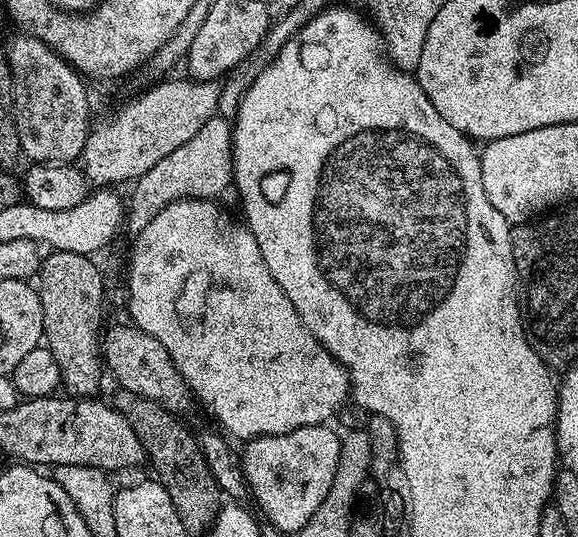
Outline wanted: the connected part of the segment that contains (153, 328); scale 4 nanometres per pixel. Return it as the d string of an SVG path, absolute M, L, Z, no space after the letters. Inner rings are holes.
M177 200L160 210L139 236L133 237L134 249L130 252L130 269L126 272L126 308L130 311L129 319L134 327L144 334L156 338L160 346L168 350L176 370L186 381L186 387L195 397L198 396L214 411L219 422L227 428L231 437L239 436L242 442L255 440L258 436L279 436L288 434L297 428L307 428L313 424L325 425L326 420L350 396L350 377L333 354L319 342L304 326L300 314L296 314L296 306L288 298L284 290L272 278L268 266L264 262L264 254L260 254L260 246L256 246L256 238L250 233L245 223L233 220L226 212L217 208L214 200Z

